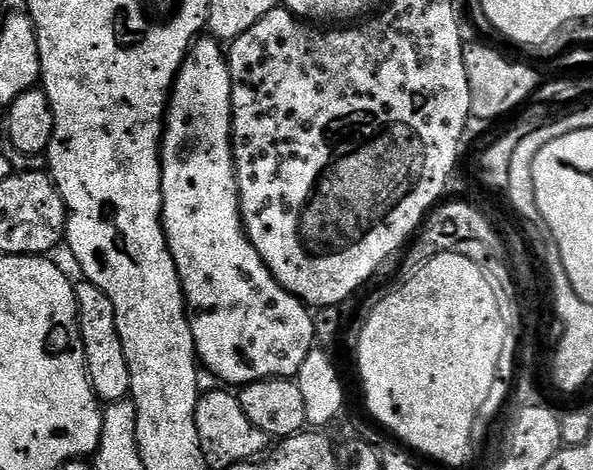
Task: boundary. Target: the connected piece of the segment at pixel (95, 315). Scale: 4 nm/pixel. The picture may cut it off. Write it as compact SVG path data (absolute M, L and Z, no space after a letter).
M82 281L76 287L78 293L78 328L82 334L82 344L86 354L86 372L90 375L90 384L94 394L103 404L115 403L127 398L130 393L130 378L128 377L128 361L124 361L124 345L120 345L120 333L116 329L116 313L112 301L96 285Z

